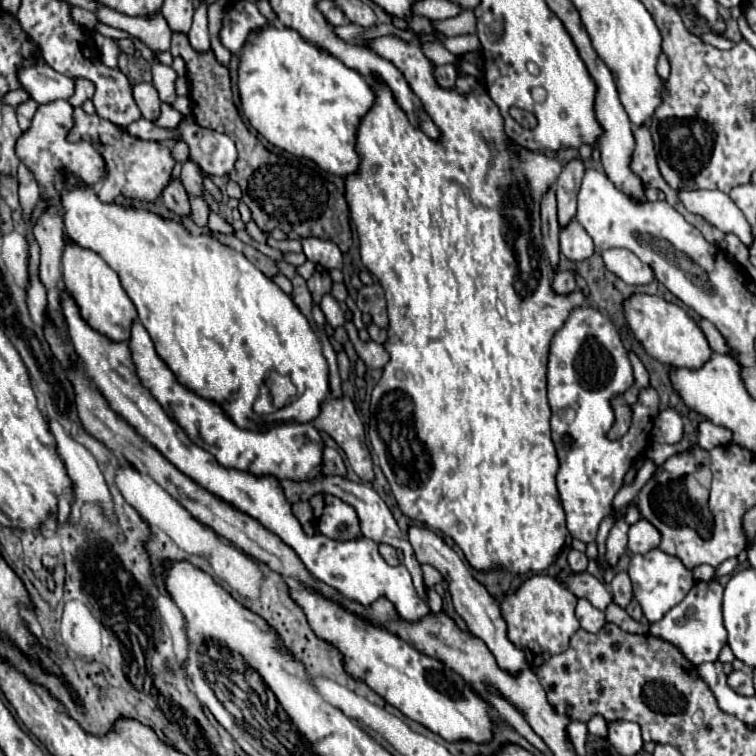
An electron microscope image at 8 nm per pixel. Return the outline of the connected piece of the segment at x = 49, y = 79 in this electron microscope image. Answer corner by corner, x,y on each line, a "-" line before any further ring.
46,63
20,69
18,77
30,97
42,105
56,99
70,99
70,93
74,93
74,81
62,73
56,73

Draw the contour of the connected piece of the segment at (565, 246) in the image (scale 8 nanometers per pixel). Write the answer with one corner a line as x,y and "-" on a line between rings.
576,219
560,233
560,253
566,255
574,263
584,261
594,255
592,239

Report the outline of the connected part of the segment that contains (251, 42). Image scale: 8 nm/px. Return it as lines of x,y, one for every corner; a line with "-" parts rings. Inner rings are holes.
264,27
250,35
238,67
238,91
242,99
242,111
250,125
272,145
314,161
320,169
336,175
348,177
358,173
360,157
356,153
356,135
362,117
372,109
376,95
370,83
354,69
348,69
332,55
306,43
294,29
286,27

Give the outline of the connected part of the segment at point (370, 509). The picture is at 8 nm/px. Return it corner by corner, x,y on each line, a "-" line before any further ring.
318,477
318,479
306,479
306,481
290,481
290,479
284,479
280,485
282,485
284,493
286,493
286,499
292,501
292,503
296,503
296,501
300,501
300,499
308,501
310,497
314,497
314,495
318,495
318,493
324,493
324,495
330,493
330,495
334,495
334,497
340,497
340,499
346,501
348,505
352,505
352,507
356,509
356,513
358,513
360,531
362,531
364,537
370,537
372,541
378,541
378,543
388,543
388,545
392,545
392,547
396,547
396,549
400,549
400,551
404,553
404,565
406,565
406,569
410,571
410,575
412,575
412,579
414,579
414,589
416,589
416,593
418,593
424,601
428,601
428,587
426,587
426,583
424,583
424,575
422,575
420,563
416,561
414,551
412,551
406,535
398,529
398,525
396,525
390,509
386,507
386,503
380,499
380,495
378,495
374,489
370,489
370,487
364,485
364,483
352,483
352,481
344,479
344,477

